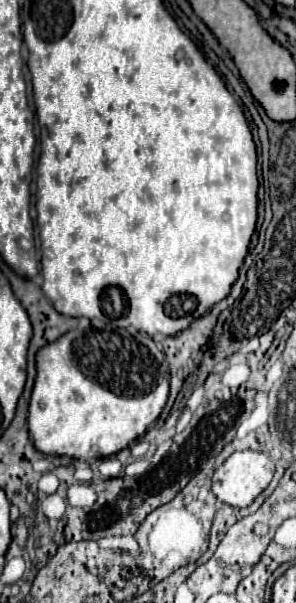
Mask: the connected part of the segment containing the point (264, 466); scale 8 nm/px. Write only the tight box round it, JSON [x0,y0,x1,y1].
[212,451,274,507]

